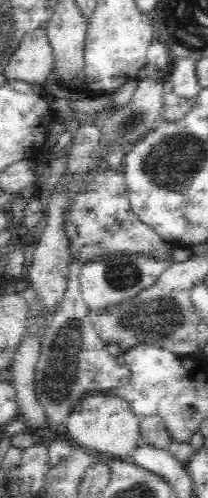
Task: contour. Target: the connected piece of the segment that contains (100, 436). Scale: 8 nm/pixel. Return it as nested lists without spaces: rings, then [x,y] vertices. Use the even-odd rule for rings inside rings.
[[[106,392],[92,394],[81,400],[73,410],[72,416],[69,418],[67,427],[67,438],[77,447],[82,447],[90,451],[95,457],[103,458],[103,456],[123,456],[132,455],[140,445],[139,431],[140,421],[137,419],[135,410],[132,405],[121,396],[111,396]]]

